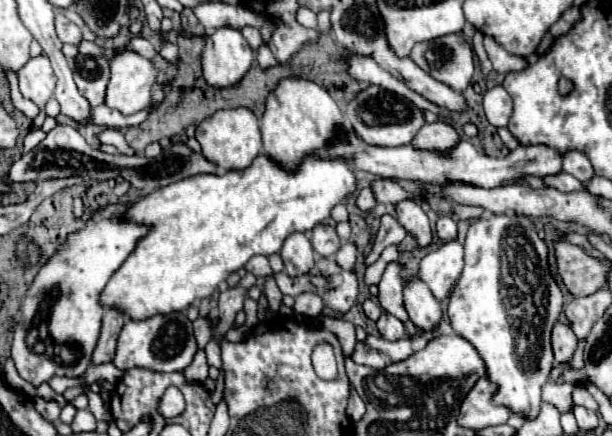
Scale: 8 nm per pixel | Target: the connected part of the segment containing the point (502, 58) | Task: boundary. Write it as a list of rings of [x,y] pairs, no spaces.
[[[485,37],[485,51],[493,63],[493,69],[499,73],[511,73],[511,71],[519,71],[525,69],[529,63],[523,57],[511,55],[507,53],[493,37]]]

